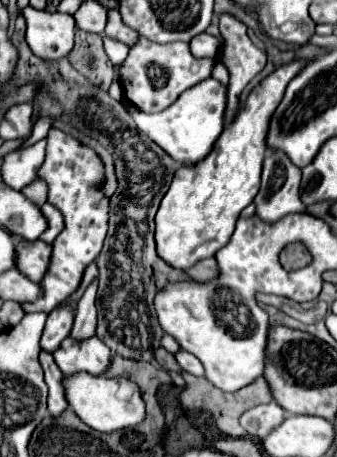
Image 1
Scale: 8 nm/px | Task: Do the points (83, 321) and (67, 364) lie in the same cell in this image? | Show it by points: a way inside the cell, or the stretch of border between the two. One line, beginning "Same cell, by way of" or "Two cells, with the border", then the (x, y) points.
Two cells, with the border (70, 336), (72, 339), (75, 339), (79, 342), (87, 341), (88, 339), (94, 338), (96, 336)

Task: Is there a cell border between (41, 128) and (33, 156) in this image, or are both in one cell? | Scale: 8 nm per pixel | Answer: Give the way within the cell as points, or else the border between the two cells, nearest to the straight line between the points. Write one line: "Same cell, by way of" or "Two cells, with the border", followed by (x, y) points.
Two cells, with the border (18, 150), (21, 151), (22, 149), (27, 149), (28, 147), (31, 147), (32, 145), (38, 143), (38, 141), (41, 141), (42, 139), (46, 138)

